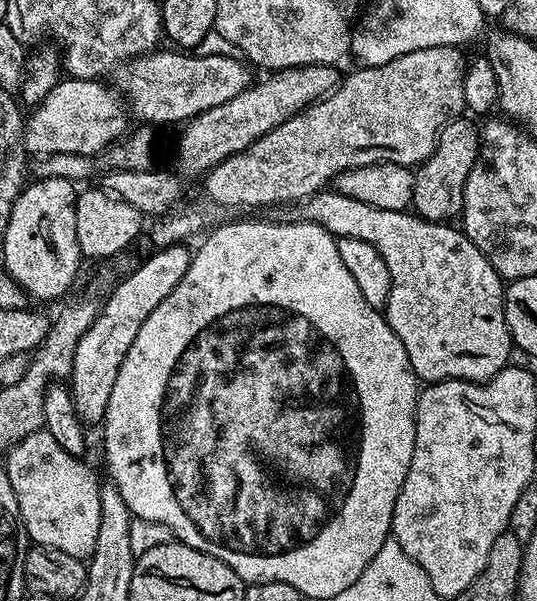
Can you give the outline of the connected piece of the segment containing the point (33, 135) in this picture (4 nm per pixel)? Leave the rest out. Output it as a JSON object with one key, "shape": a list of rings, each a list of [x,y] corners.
{"shape":[[[68,77],[57,81],[46,99],[27,114],[24,126],[24,144],[29,154],[77,153],[87,157],[119,141],[129,132],[129,110],[120,102],[121,94],[104,86],[100,79],[87,81],[81,77]]]}

